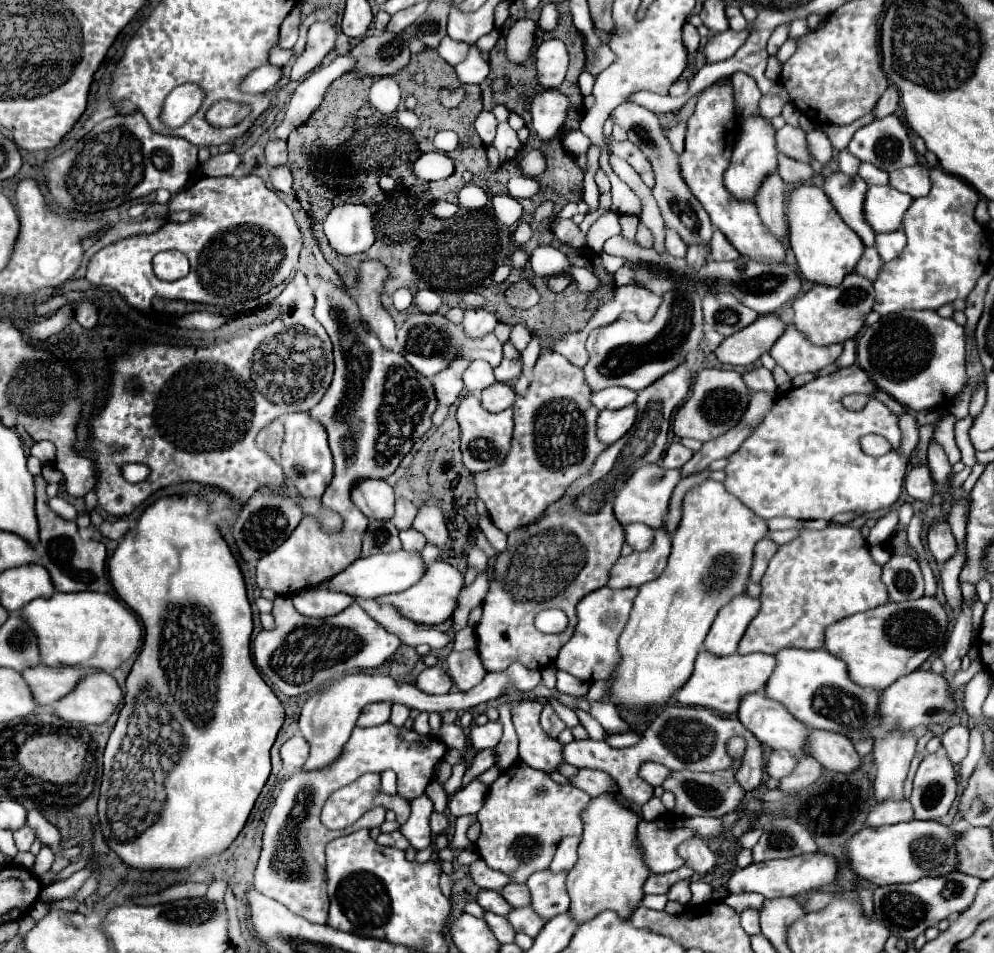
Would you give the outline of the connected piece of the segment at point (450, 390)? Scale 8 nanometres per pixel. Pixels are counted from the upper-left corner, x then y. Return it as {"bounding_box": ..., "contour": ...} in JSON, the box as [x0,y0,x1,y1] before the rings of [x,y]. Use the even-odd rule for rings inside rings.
{"bounding_box":[431,357,469,405],"contour":[[[457,357],[449,363],[449,367],[437,373],[431,381],[435,387],[435,395],[441,405],[453,405],[463,389],[463,371],[469,367],[469,361]]]}

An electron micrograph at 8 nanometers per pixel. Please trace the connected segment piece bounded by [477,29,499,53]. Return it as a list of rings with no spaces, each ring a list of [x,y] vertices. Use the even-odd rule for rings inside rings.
[[[493,29],[491,33],[483,35],[483,37],[477,41],[477,47],[479,47],[479,49],[483,49],[483,53],[489,53],[489,51],[493,49],[493,45],[497,43],[497,39],[499,39],[499,31],[497,31],[497,29]]]

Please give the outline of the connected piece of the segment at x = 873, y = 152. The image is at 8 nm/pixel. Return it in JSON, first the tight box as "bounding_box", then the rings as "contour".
{"bounding_box":[847,115,919,171],"contour":[[[887,115],[883,119],[875,119],[873,123],[869,123],[867,127],[861,127],[855,137],[851,139],[851,143],[847,145],[849,153],[855,155],[861,161],[869,161],[875,167],[883,169],[883,171],[897,171],[903,167],[911,167],[913,163],[919,163],[919,157],[911,145],[907,127],[901,123],[901,119],[897,115]]]}

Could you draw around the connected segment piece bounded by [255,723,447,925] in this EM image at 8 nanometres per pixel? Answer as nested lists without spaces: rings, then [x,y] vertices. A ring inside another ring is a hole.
[[[383,723],[377,727],[355,727],[343,755],[325,771],[311,773],[295,773],[281,785],[281,791],[267,815],[265,835],[263,835],[263,851],[255,869],[255,889],[261,895],[267,895],[279,903],[283,903],[291,913],[301,915],[311,923],[325,925],[329,913],[327,899],[327,877],[325,877],[325,845],[341,835],[355,833],[359,829],[373,829],[383,823],[385,811],[375,807],[365,813],[365,821],[355,821],[351,827],[343,831],[331,831],[319,821],[319,813],[327,797],[349,785],[357,777],[367,771],[385,771],[393,769],[399,777],[399,795],[407,801],[413,801],[425,793],[425,787],[433,779],[433,767],[443,759],[447,747],[443,741],[419,735],[405,727],[395,727],[391,723]],[[315,811],[315,819],[307,823],[307,815]],[[315,823],[319,823],[319,831],[315,831]]]

